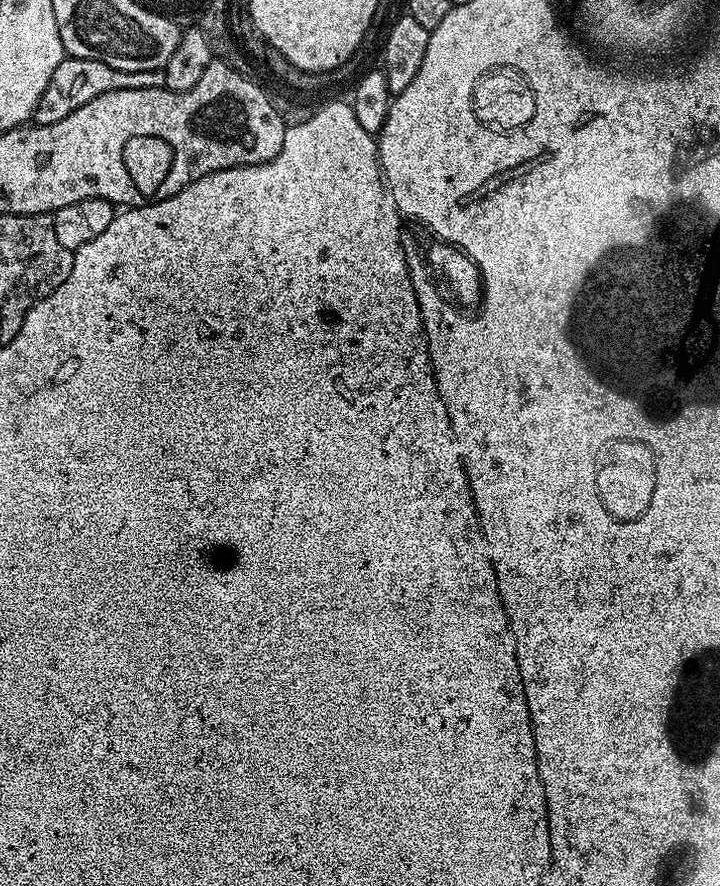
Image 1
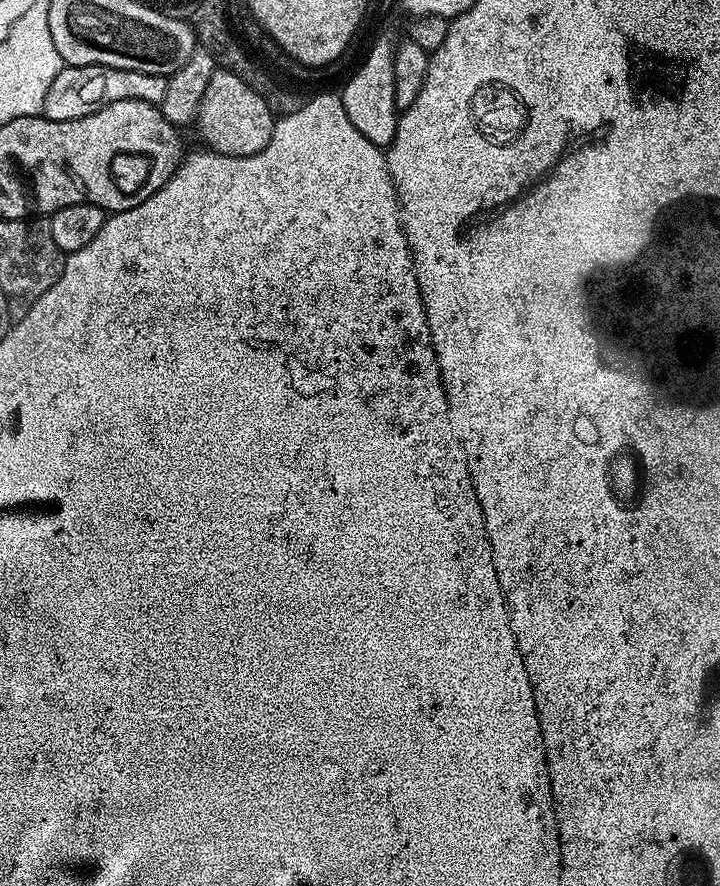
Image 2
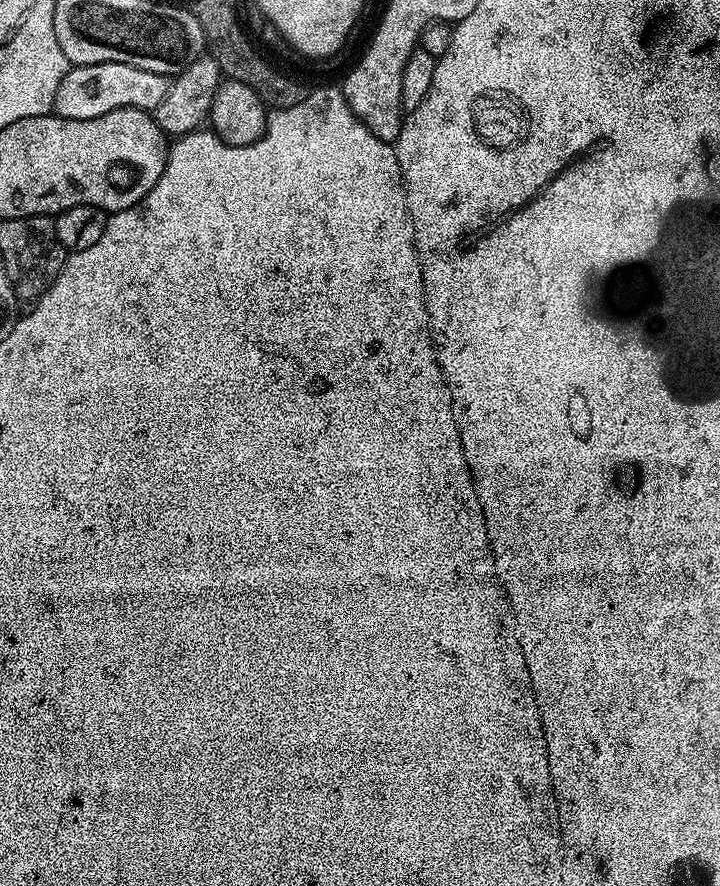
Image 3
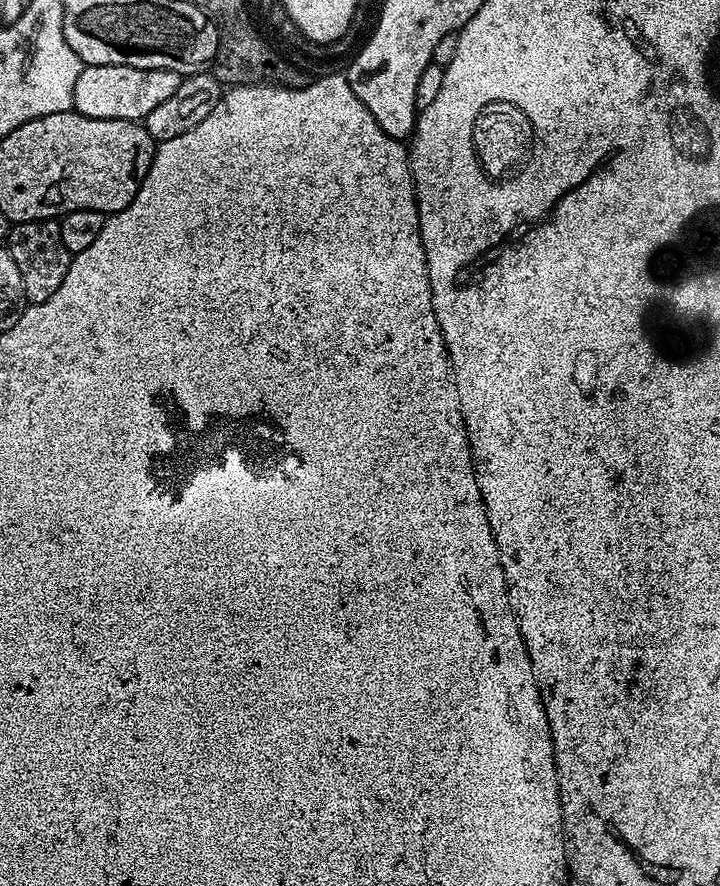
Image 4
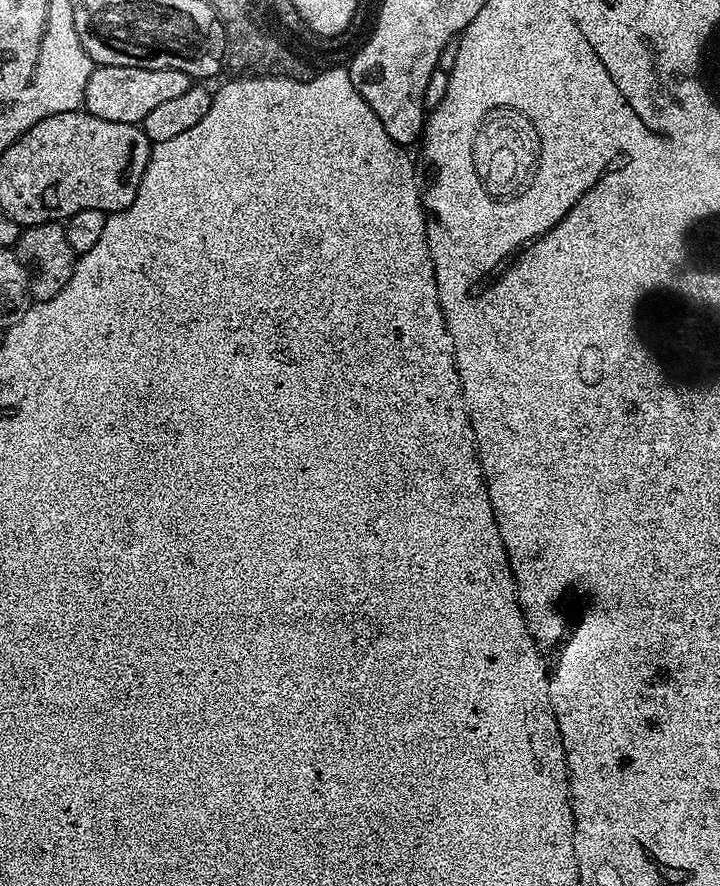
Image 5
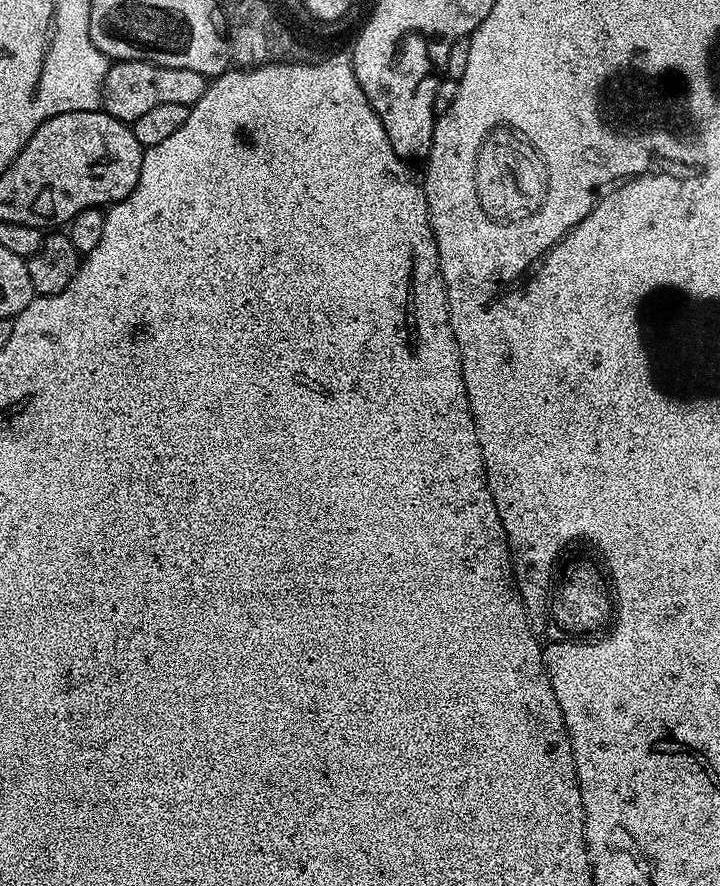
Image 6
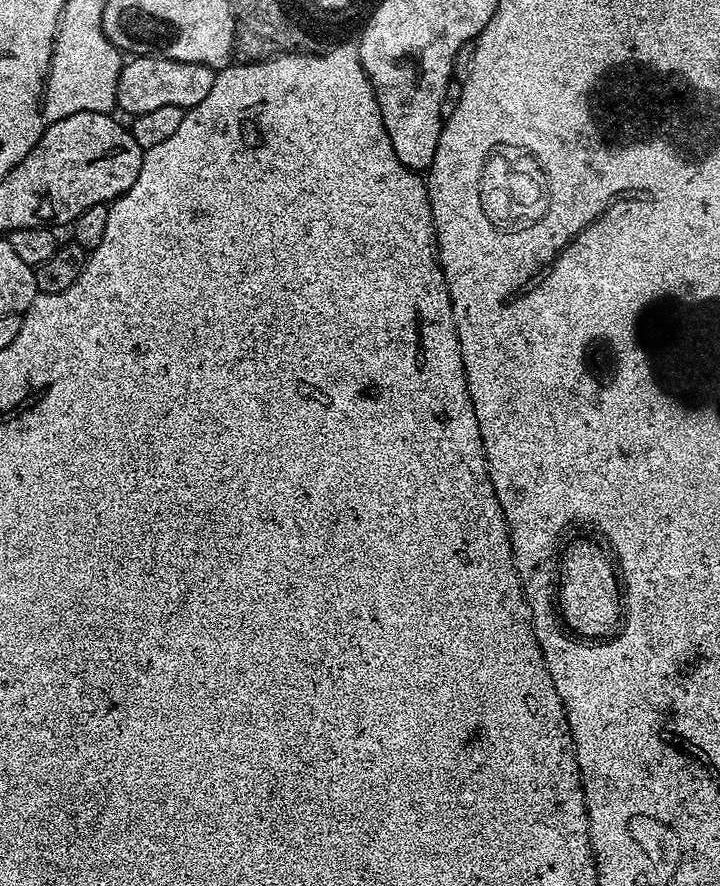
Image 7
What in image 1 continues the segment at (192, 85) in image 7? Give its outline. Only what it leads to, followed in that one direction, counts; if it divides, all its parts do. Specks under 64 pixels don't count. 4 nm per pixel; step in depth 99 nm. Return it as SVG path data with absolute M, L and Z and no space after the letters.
M68 56L61 59L58 70L50 78L46 90L42 90L42 98L38 98L38 106L32 111L32 120L36 124L53 124L62 122L62 118L74 114L78 106L86 106L86 102L98 98L98 94L106 94L110 90L142 90L143 88L164 87L163 71L127 72L114 70L106 66L106 62L94 62L90 58Z

